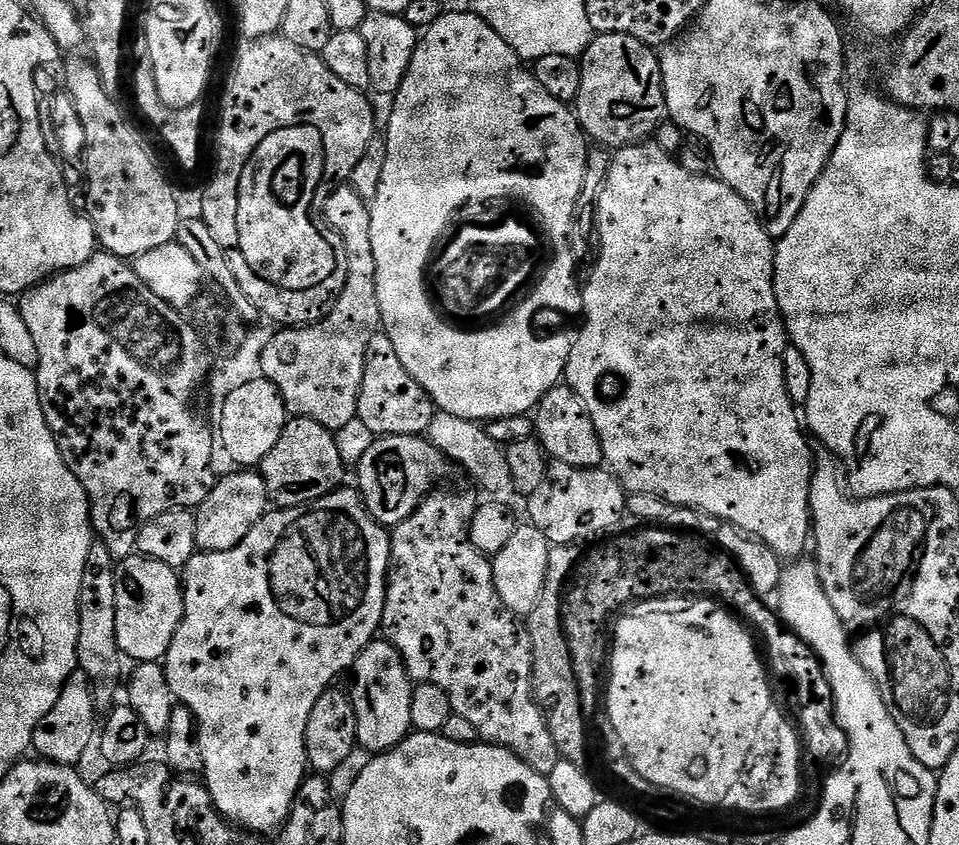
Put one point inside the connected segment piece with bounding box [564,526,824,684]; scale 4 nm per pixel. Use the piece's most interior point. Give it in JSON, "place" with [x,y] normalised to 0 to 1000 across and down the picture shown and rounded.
{"place":[683,665]}

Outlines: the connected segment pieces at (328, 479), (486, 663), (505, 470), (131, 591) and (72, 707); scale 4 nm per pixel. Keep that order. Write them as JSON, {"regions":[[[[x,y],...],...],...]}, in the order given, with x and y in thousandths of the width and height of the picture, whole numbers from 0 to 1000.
{"regions":[[[[311,492],[301,496],[300,503],[294,509],[294,518],[290,518],[286,533],[282,533],[282,537],[277,537],[275,546],[269,550],[269,557],[279,576],[281,593],[289,602],[294,602],[309,601],[313,596],[322,596],[324,592],[331,592],[350,581],[360,572],[359,559],[361,559],[361,551],[355,546],[347,511],[323,495]]],[[[459,581],[447,582],[428,613],[408,626],[409,666],[400,704],[399,756],[413,766],[431,806],[457,812],[467,822],[472,844],[486,850],[504,879],[532,888],[548,907],[571,918],[585,899],[584,889],[555,821],[555,766],[550,742],[519,708],[513,663],[492,644],[489,625],[498,600],[495,585]]],[[[456,486],[453,495],[448,495],[448,504],[444,518],[472,550],[481,549],[507,581],[512,593],[537,602],[538,596],[545,595],[546,589],[539,581],[532,566],[532,554],[528,549],[527,531],[508,512],[504,501],[478,495],[468,488]]],[[[139,656],[124,664],[121,673],[121,754],[126,773],[138,783],[162,786],[170,782],[192,729],[192,697],[185,673],[173,665]]],[[[82,793],[75,795],[69,807],[69,812],[65,812],[65,821],[60,821],[60,831],[56,831],[56,840],[52,840],[52,845],[48,845],[48,850],[44,850],[44,854],[40,854],[40,864],[35,864],[32,889],[41,898],[51,899],[54,904],[82,905],[81,902],[91,892],[92,884],[95,880],[97,884],[98,872],[102,866],[100,846],[102,846],[102,839],[100,837],[100,828],[96,825],[95,807],[90,802],[88,795]]]]}

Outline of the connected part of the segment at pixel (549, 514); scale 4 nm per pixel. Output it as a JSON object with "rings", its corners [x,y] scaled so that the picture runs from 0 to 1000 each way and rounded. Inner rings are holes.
{"rings":[[[576,547],[565,575],[550,588],[550,599],[550,614],[569,632],[572,645],[604,645],[605,639],[620,640],[629,636],[634,632],[629,630],[636,628],[647,614],[652,614],[655,587],[651,574],[629,553],[600,554],[590,551],[590,547]]]}

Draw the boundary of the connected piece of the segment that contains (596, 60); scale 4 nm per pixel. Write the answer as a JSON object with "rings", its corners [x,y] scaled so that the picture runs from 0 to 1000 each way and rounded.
{"rings":[[[632,38],[623,41],[617,53],[609,60],[605,71],[605,82],[607,107],[603,107],[599,131],[614,167],[623,166],[624,169],[638,175],[637,178],[645,178],[655,170],[665,170],[683,162],[686,149],[697,137],[697,127],[688,67],[677,53],[665,50],[665,45],[657,45],[653,40]]]}

